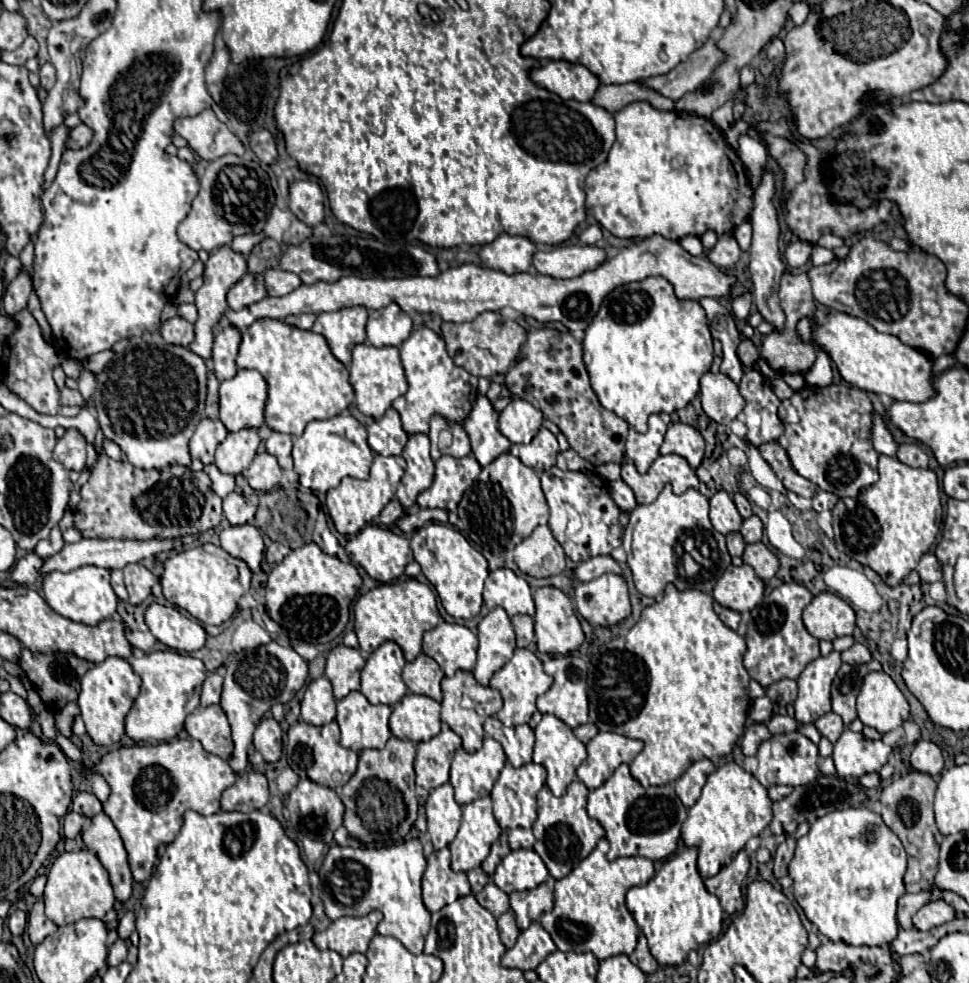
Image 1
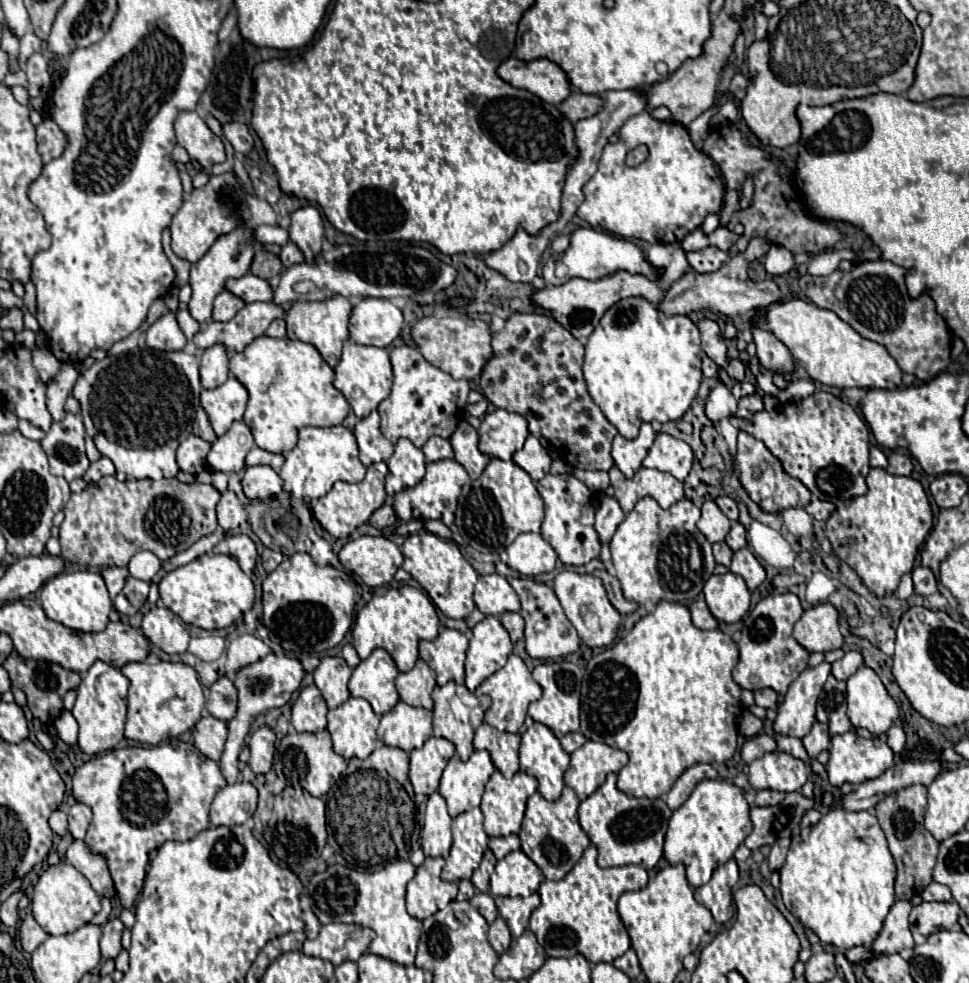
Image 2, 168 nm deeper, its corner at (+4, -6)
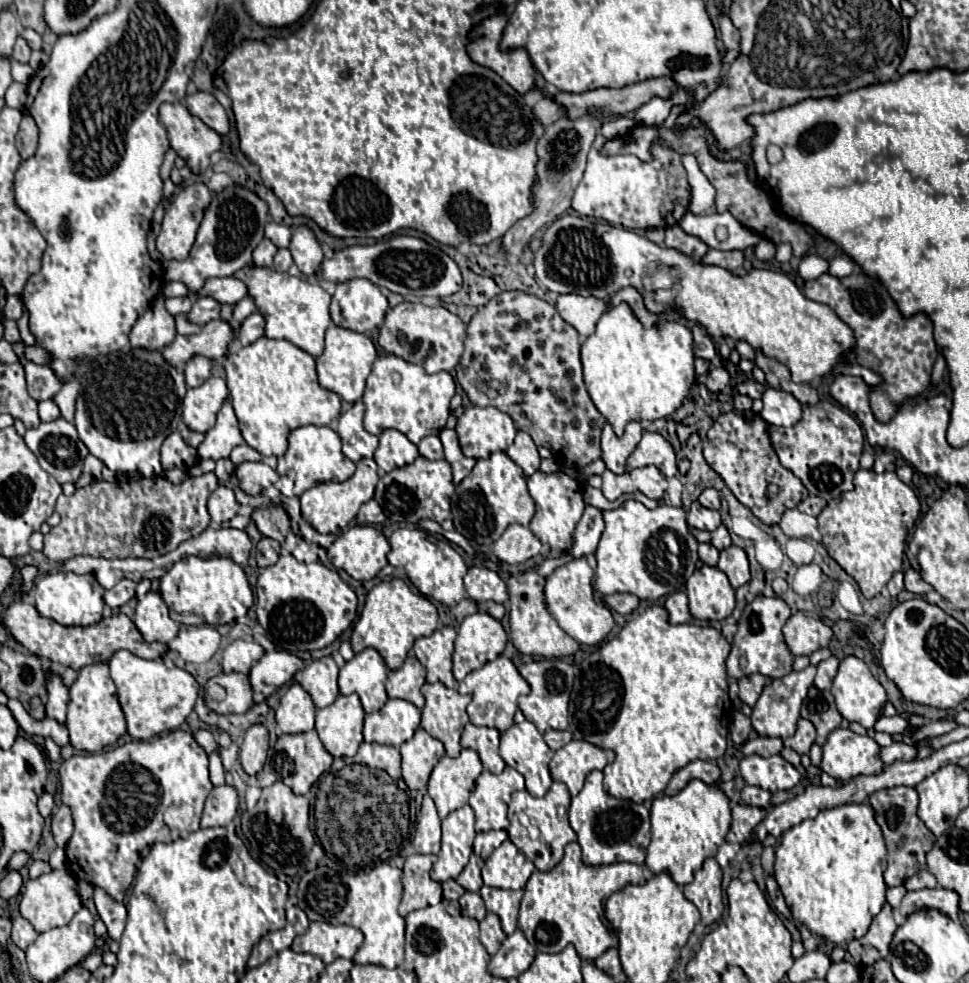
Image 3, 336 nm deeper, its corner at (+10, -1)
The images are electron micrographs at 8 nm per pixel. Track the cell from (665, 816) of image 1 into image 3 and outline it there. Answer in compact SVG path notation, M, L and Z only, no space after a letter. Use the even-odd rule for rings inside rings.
M593 770L589 778L585 778L583 790L571 798L569 824L577 834L577 842L583 852L581 858L585 864L589 866L615 864L615 862L643 864L651 836L649 810L643 804L633 804L609 796L603 790L603 772Z

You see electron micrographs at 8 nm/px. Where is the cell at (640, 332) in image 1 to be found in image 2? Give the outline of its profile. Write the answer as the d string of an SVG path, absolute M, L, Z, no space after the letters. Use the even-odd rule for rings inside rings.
M643 297L621 299L601 317L585 345L583 373L591 399L601 407L603 415L625 439L635 439L639 425L645 421L675 421L693 403L703 373L701 373L701 341L699 329L687 315L665 315L657 305Z

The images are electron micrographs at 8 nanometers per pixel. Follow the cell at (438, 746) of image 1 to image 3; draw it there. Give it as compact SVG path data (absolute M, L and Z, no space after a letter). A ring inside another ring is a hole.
M419 728L409 742L403 742L399 750L403 780L409 790L425 788L433 766L445 754L443 744L429 736L423 728Z

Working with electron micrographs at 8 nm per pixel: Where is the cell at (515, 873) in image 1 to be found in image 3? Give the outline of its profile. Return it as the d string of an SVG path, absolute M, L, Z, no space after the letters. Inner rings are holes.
M505 840L483 864L481 876L493 888L523 888L533 874L533 862L511 842Z

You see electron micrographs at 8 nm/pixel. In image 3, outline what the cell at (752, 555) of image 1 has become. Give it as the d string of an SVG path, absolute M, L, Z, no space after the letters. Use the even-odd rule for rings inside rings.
M729 546L721 550L717 568L727 574L733 588L739 588L749 582L749 560L739 546Z

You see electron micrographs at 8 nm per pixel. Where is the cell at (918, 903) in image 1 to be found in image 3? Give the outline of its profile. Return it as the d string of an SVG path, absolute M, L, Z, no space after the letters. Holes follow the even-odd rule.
M885 904L877 914L877 918L873 918L867 934L847 944L847 950L853 956L855 964L865 966L869 962L885 958L889 954L889 944L895 930L897 924L893 920L893 910L889 904Z

